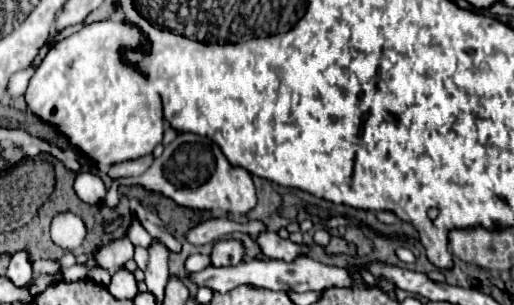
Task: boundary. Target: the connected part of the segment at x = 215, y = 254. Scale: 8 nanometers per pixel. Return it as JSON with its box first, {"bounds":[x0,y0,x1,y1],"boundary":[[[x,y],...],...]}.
{"bounds":[212,240,246,266],"boundary":[[[218,240],[212,250],[212,266],[236,266],[244,260],[246,248],[240,240]]]}

